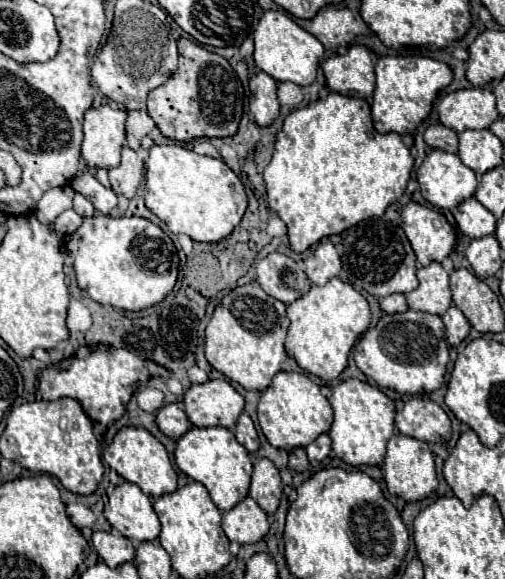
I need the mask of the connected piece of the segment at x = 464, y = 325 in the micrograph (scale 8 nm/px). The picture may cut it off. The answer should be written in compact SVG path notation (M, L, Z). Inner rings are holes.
M451 306L443 316L443 324L445 324L445 334L447 334L447 342L451 346L459 346L467 334L469 334L469 322L463 316L463 312L457 306Z

